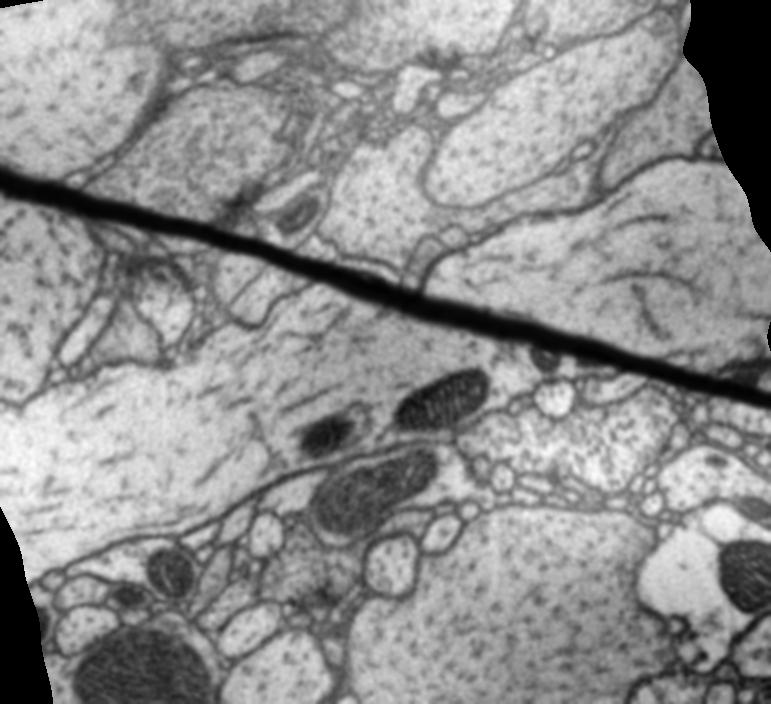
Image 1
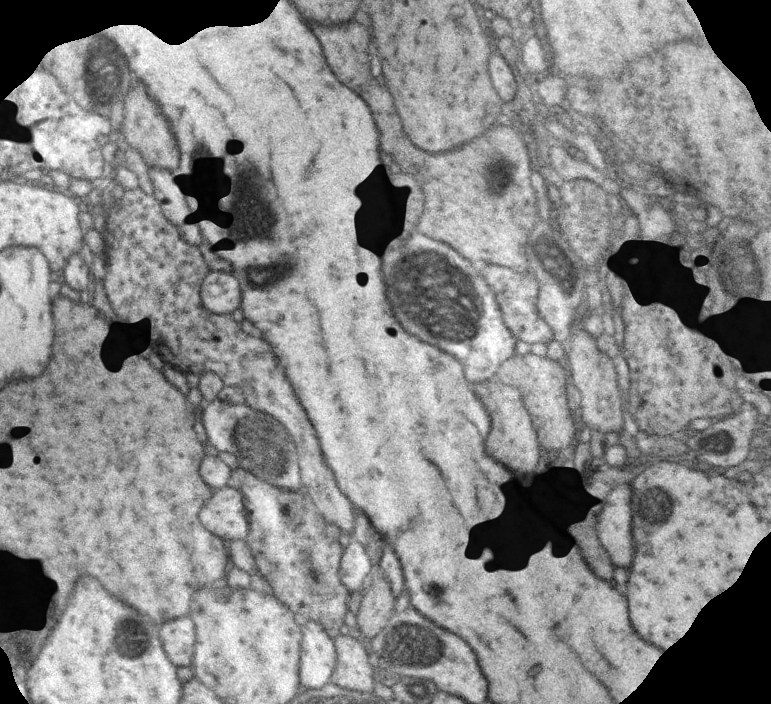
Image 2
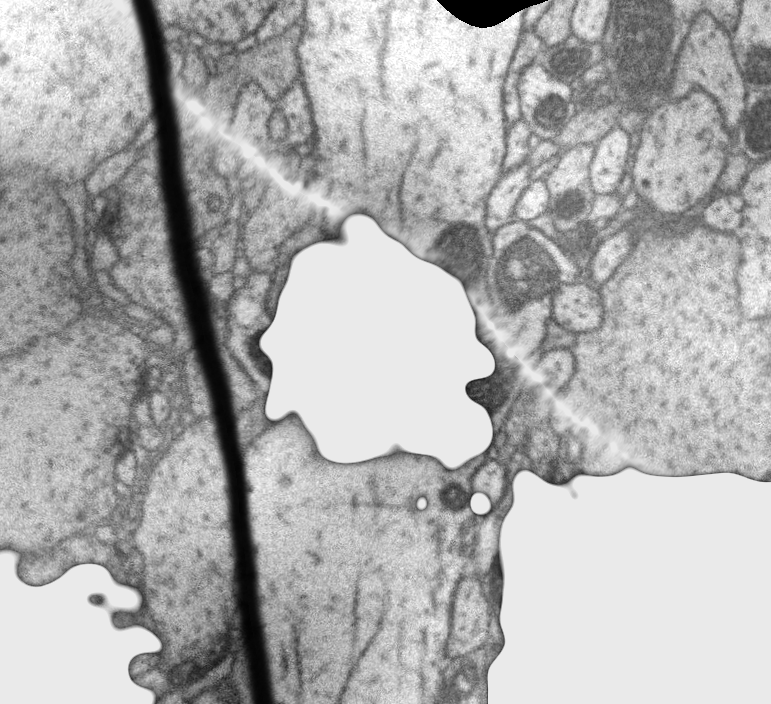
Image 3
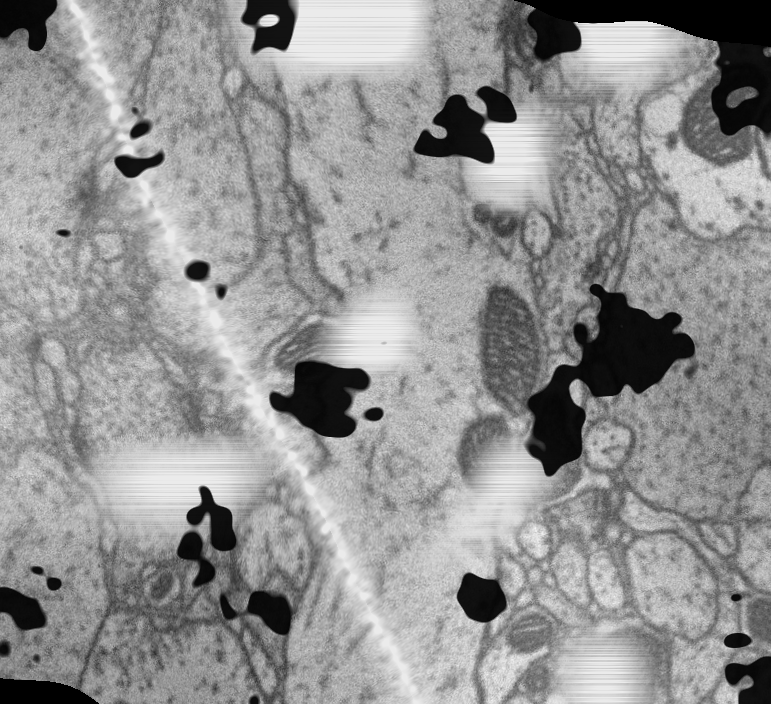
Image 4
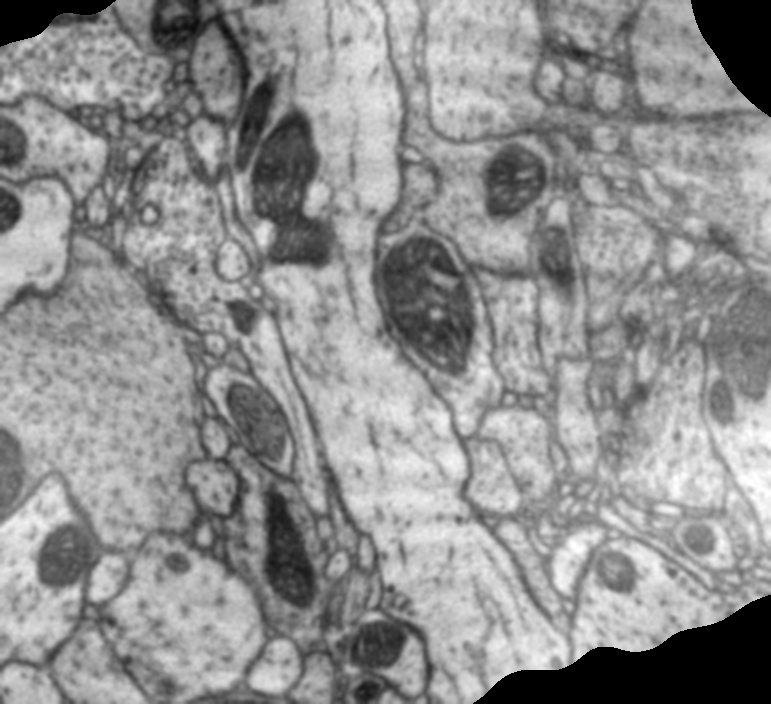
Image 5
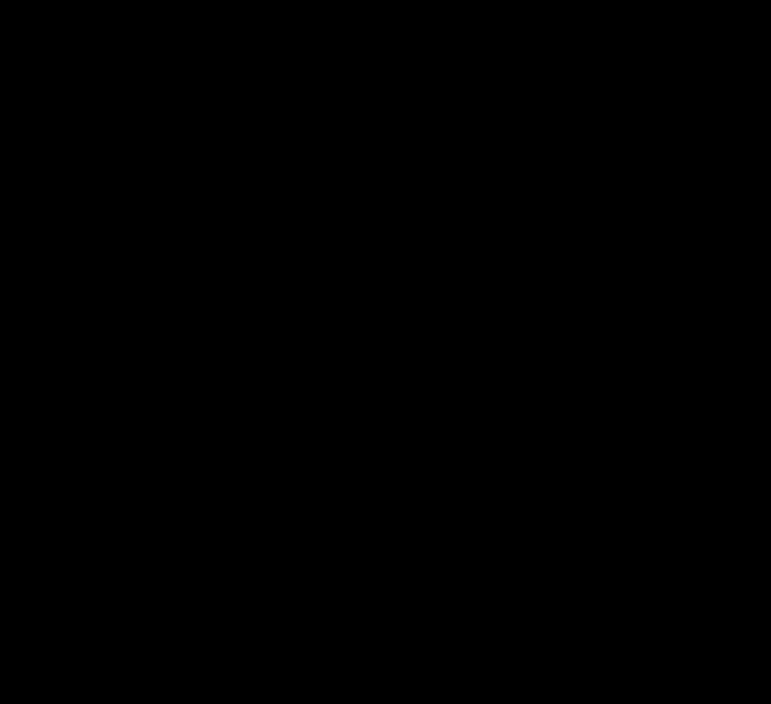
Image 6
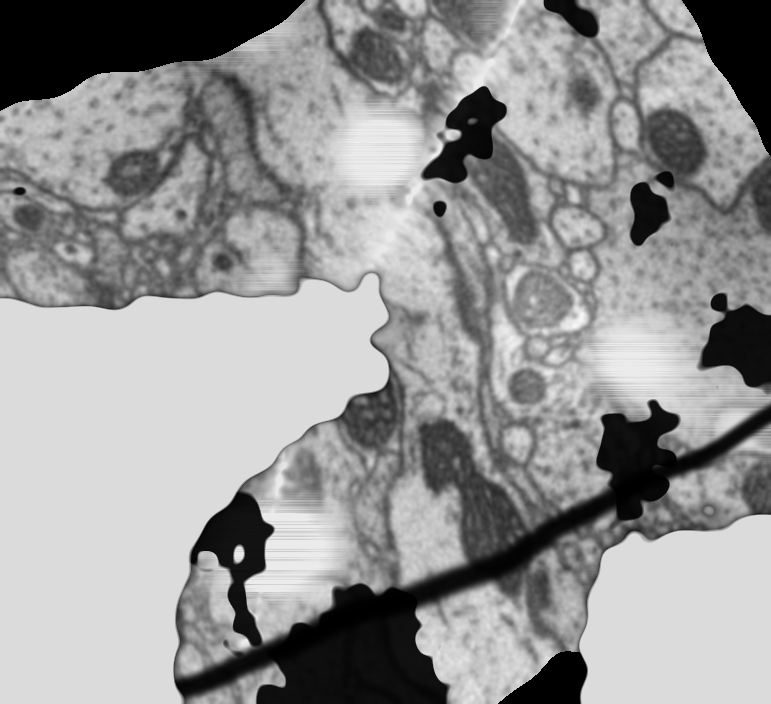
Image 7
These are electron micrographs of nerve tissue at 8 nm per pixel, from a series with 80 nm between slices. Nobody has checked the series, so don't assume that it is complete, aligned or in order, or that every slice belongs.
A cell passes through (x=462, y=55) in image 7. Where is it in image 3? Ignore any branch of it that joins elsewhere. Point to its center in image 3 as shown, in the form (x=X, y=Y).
(x=613, y=151)

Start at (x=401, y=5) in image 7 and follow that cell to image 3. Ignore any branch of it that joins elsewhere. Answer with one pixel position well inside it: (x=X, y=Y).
(x=591, y=16)

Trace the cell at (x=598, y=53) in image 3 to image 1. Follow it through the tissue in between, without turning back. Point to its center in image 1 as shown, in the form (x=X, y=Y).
(x=126, y=598)

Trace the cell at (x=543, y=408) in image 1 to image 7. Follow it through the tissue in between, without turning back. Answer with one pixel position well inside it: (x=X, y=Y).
(x=518, y=442)

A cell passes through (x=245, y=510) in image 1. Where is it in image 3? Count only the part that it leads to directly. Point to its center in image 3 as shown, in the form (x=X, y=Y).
(x=518, y=151)

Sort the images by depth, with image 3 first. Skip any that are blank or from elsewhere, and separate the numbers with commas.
3, 4, 1, 2, 5, 7

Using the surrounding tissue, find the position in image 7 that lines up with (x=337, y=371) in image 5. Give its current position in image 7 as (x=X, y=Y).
(x=446, y=345)

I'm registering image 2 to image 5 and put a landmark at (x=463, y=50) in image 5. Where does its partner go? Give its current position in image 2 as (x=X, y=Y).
(x=416, y=57)

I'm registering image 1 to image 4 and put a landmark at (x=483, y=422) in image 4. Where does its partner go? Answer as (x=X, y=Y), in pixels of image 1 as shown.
(x=357, y=414)

